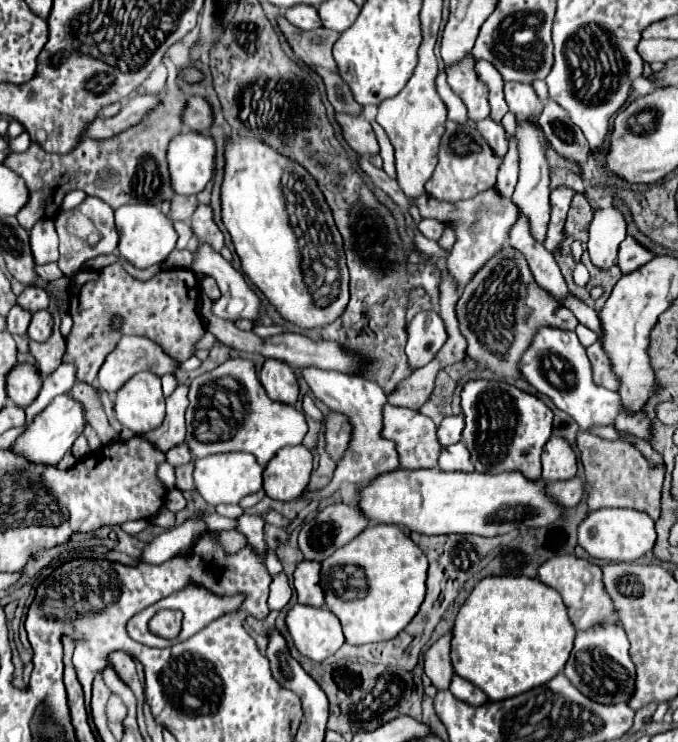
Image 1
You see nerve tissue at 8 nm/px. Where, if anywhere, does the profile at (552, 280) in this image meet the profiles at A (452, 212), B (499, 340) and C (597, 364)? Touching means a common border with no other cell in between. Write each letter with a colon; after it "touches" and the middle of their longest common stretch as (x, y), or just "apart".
A: touches (511, 229)
B: touches (528, 266)
C: apart

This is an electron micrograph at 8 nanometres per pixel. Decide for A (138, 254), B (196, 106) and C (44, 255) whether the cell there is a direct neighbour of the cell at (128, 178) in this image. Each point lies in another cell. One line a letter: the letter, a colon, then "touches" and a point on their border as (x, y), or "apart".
A: touches (136, 204)
B: touches (180, 116)
C: touches (38, 220)

